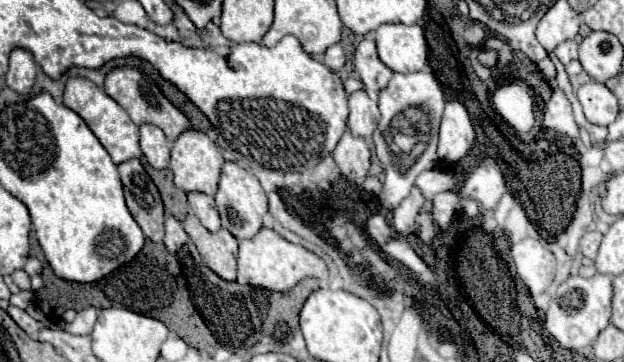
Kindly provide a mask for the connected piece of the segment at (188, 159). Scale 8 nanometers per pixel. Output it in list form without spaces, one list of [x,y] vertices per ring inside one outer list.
[[[187,128],[173,142],[171,170],[175,174],[175,186],[183,188],[185,192],[203,192],[203,194],[213,196],[217,192],[221,164],[223,164],[223,156],[221,156],[217,144],[207,134],[195,130],[195,128]]]

